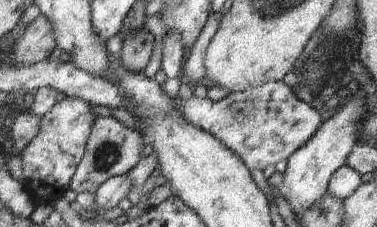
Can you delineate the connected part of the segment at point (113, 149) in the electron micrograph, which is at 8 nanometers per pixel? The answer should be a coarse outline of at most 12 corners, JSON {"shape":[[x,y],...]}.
{"shape":[[97,116],[68,189],[95,193],[140,162],[146,141]]}

